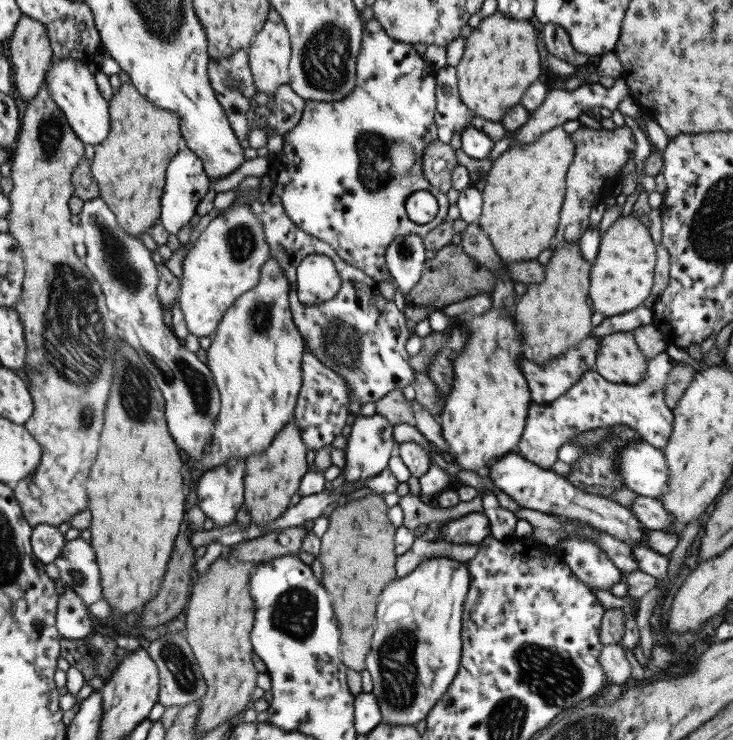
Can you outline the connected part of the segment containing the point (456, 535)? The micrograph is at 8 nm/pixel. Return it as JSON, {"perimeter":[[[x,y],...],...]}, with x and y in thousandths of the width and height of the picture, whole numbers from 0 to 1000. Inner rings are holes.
{"perimeter":[[[643,692],[610,704],[598,732],[617,735],[655,735],[670,723],[668,707],[660,692]]]}

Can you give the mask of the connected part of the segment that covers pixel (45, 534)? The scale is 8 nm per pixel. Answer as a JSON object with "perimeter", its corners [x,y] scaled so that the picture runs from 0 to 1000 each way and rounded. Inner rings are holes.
{"perimeter":[[[49,709],[42,719],[45,747],[61,764],[80,753],[91,734],[89,722],[71,709]]]}

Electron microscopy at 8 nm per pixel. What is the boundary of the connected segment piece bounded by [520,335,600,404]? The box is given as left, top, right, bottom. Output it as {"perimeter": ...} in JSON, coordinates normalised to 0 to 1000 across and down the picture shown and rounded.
{"perimeter":[[[804,453],[797,462],[791,462],[786,469],[778,469],[778,473],[772,478],[761,481],[759,486],[742,492],[742,495],[712,484],[709,486],[709,503],[712,503],[712,508],[719,514],[726,543],[745,546],[760,541],[778,527],[778,524],[783,523],[783,519],[793,512],[799,501],[805,501],[805,499],[810,500],[813,480],[816,480],[816,464],[819,464],[819,458],[808,457]]]}

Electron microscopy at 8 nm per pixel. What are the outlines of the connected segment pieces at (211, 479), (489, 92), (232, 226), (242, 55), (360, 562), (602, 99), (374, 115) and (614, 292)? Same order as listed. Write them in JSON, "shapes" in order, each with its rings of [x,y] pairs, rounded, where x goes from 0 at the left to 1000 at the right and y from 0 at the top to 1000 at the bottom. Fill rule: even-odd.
{"shapes":[[[[317,619],[310,622],[306,630],[295,630],[278,638],[271,647],[267,664],[271,673],[270,682],[277,689],[278,695],[292,704],[292,711],[304,712],[322,704],[322,692],[334,678],[334,624]]],[[[677,15],[660,23],[649,38],[644,39],[640,50],[634,51],[632,77],[621,89],[623,95],[625,122],[633,141],[640,143],[644,154],[683,166],[683,159],[693,147],[711,138],[715,124],[727,112],[734,109],[739,100],[737,70],[731,61],[731,38],[723,27],[700,26]]],[[[321,274],[317,282],[308,282],[303,291],[293,293],[270,319],[270,324],[261,330],[250,353],[250,370],[244,384],[243,411],[251,424],[254,441],[259,451],[276,458],[289,455],[297,438],[306,427],[306,420],[329,399],[352,384],[356,359],[370,346],[368,334],[360,319],[360,309],[353,295],[342,285],[341,277]]],[[[325,66],[314,76],[286,81],[282,91],[288,118],[295,126],[297,138],[307,149],[317,177],[327,191],[338,186],[342,173],[338,161],[336,161],[336,154],[338,154],[338,149],[341,149],[341,138],[344,138],[344,132],[355,132],[355,128],[347,114],[337,68]]],[[[499,669],[457,686],[438,726],[432,755],[441,765],[442,795],[456,811],[456,828],[465,857],[465,891],[480,905],[494,908],[514,835],[514,815],[521,796],[542,781],[539,759],[540,712],[529,697],[531,685],[518,669]]],[[[843,105],[832,118],[827,119],[816,111],[798,112],[784,122],[772,123],[771,120],[753,120],[745,128],[742,138],[724,151],[719,165],[703,180],[703,188],[698,196],[716,196],[729,192],[739,180],[753,176],[764,169],[768,169],[772,162],[786,162],[789,158],[801,150],[804,146],[829,146],[829,149],[840,149],[846,143],[846,138],[853,130],[859,128],[857,115],[849,105]]],[[[512,26],[495,31],[491,70],[486,82],[486,116],[476,128],[465,136],[416,136],[413,155],[407,169],[386,182],[387,197],[379,216],[379,234],[371,255],[383,269],[389,288],[394,296],[415,314],[435,322],[449,330],[472,357],[494,364],[513,381],[533,378],[533,370],[527,359],[527,336],[543,319],[569,316],[581,319],[591,308],[613,297],[610,292],[611,274],[608,261],[588,250],[576,232],[578,201],[596,188],[593,162],[593,122],[595,95],[581,85],[577,74],[572,73],[563,59],[554,59],[527,46],[527,42]],[[551,191],[559,193],[568,209],[566,223],[548,241],[529,241],[524,251],[518,251],[516,270],[510,273],[510,246],[516,242],[513,219],[520,205],[532,193]],[[569,257],[588,259],[598,272],[598,286],[592,297],[581,303],[568,303],[559,297],[553,282],[555,268]]],[[[862,289],[843,293],[823,315],[806,359],[804,401],[809,408],[808,419],[825,428],[835,428],[876,412],[888,397],[895,350],[895,331],[889,326],[884,303]]]]}

